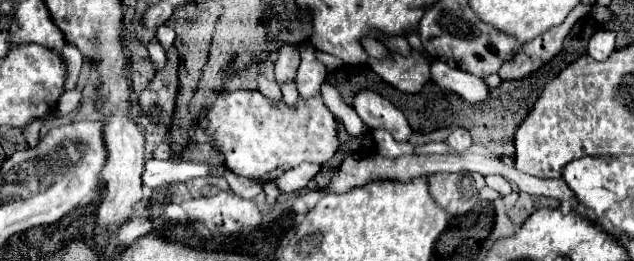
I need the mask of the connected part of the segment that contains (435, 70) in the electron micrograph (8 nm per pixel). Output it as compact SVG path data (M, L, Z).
M440 60L432 62L430 76L442 90L452 90L470 104L478 104L478 102L486 100L486 96L488 96L488 86L478 76L464 72L464 70L450 68L448 64L444 64Z

